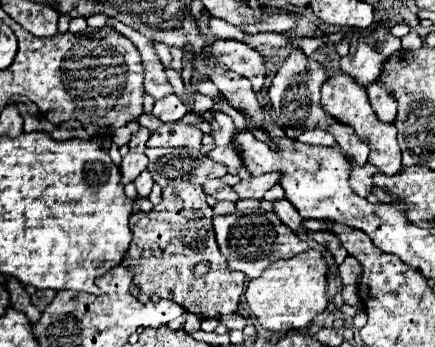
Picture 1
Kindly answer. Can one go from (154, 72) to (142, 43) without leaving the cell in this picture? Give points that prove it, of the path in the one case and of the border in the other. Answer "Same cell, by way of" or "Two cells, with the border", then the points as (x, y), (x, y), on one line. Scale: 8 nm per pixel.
Same cell, by way of (153, 58)

